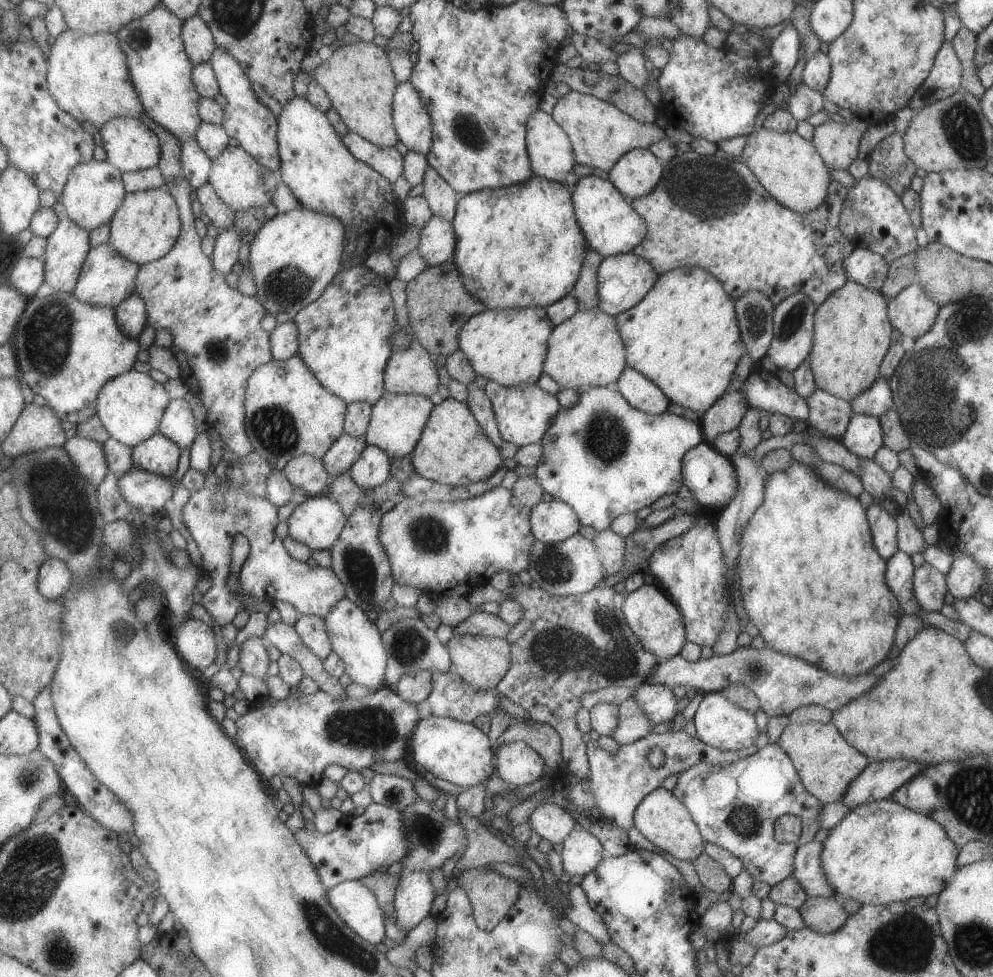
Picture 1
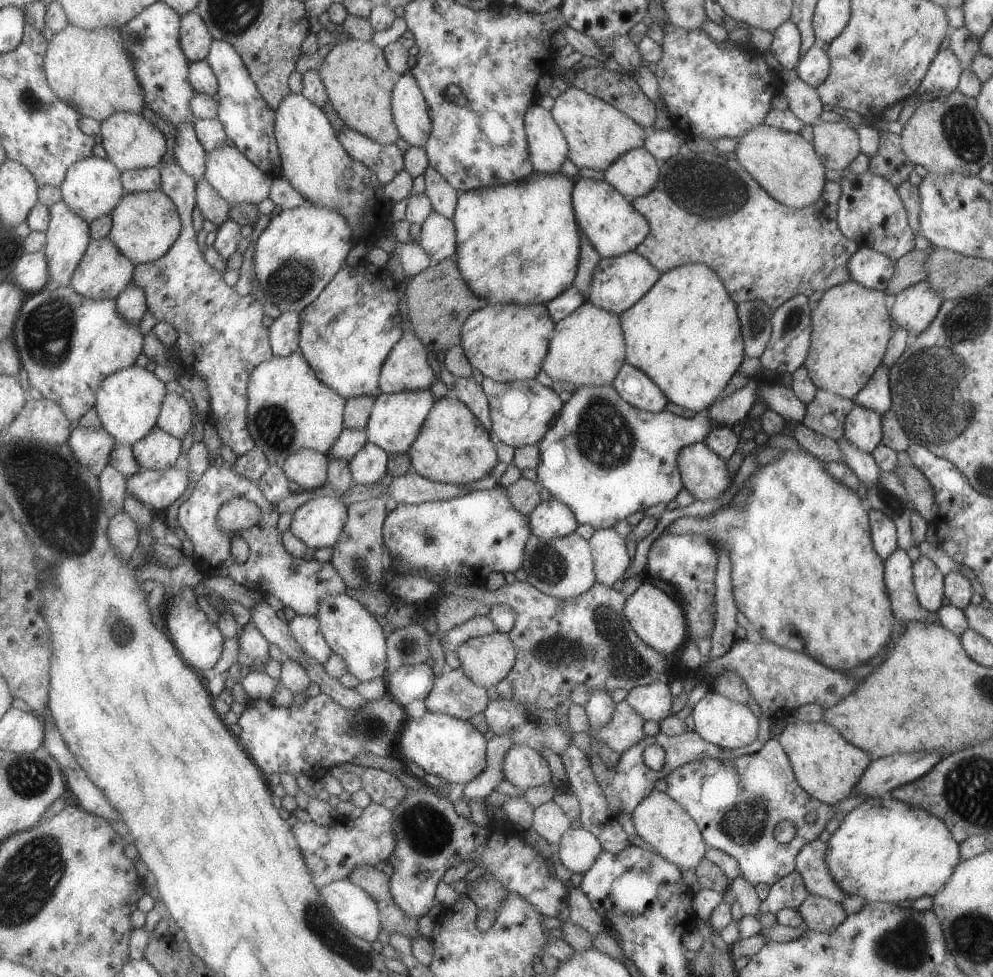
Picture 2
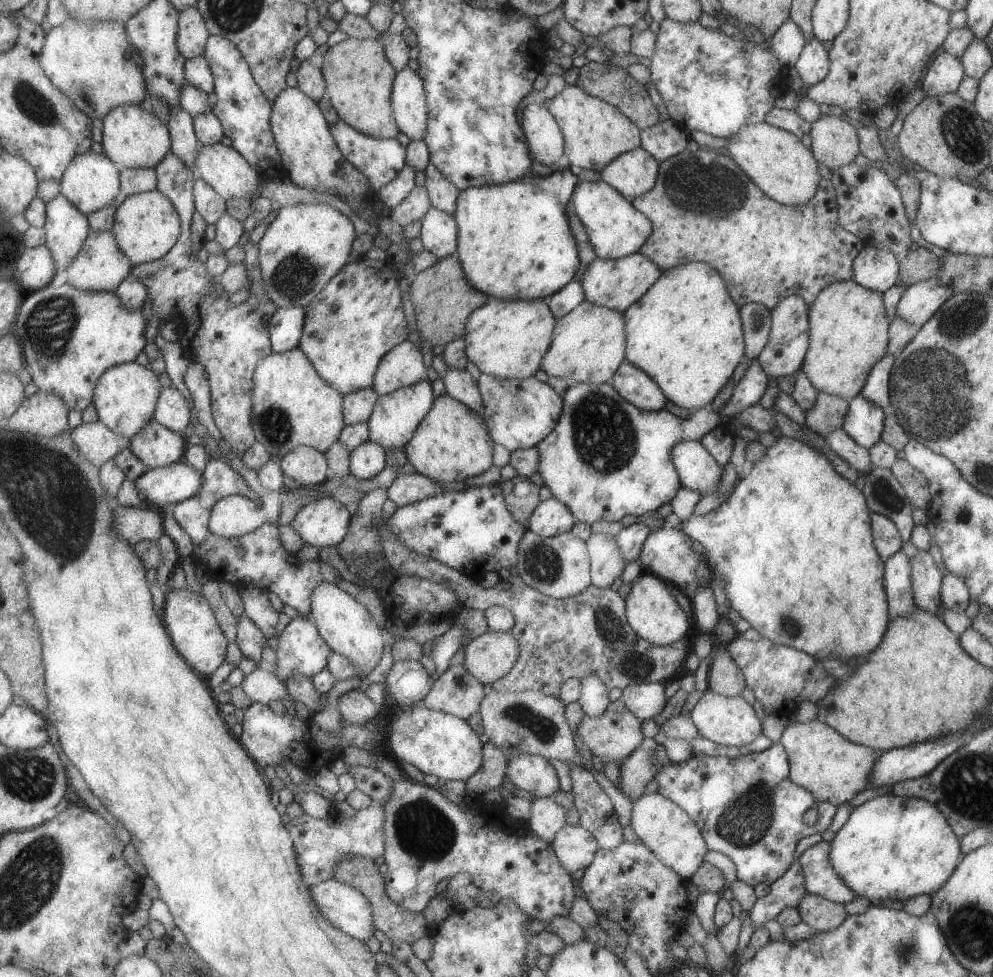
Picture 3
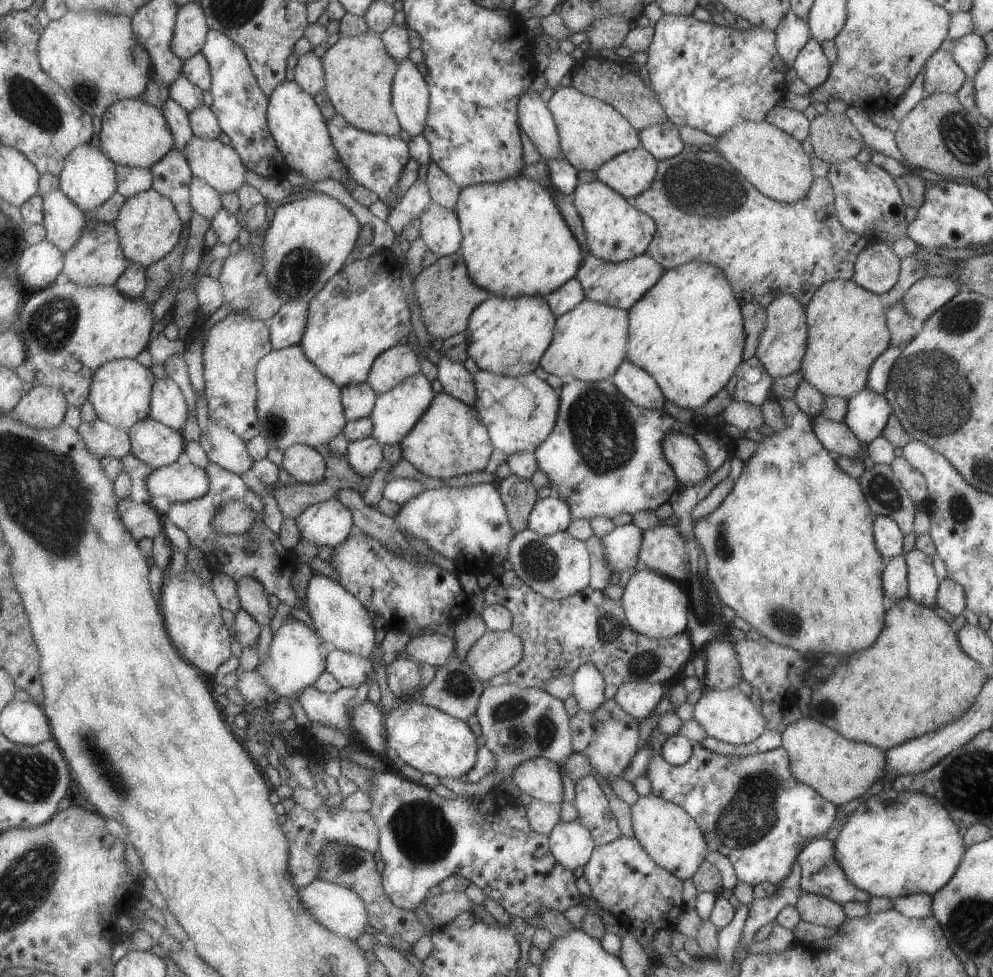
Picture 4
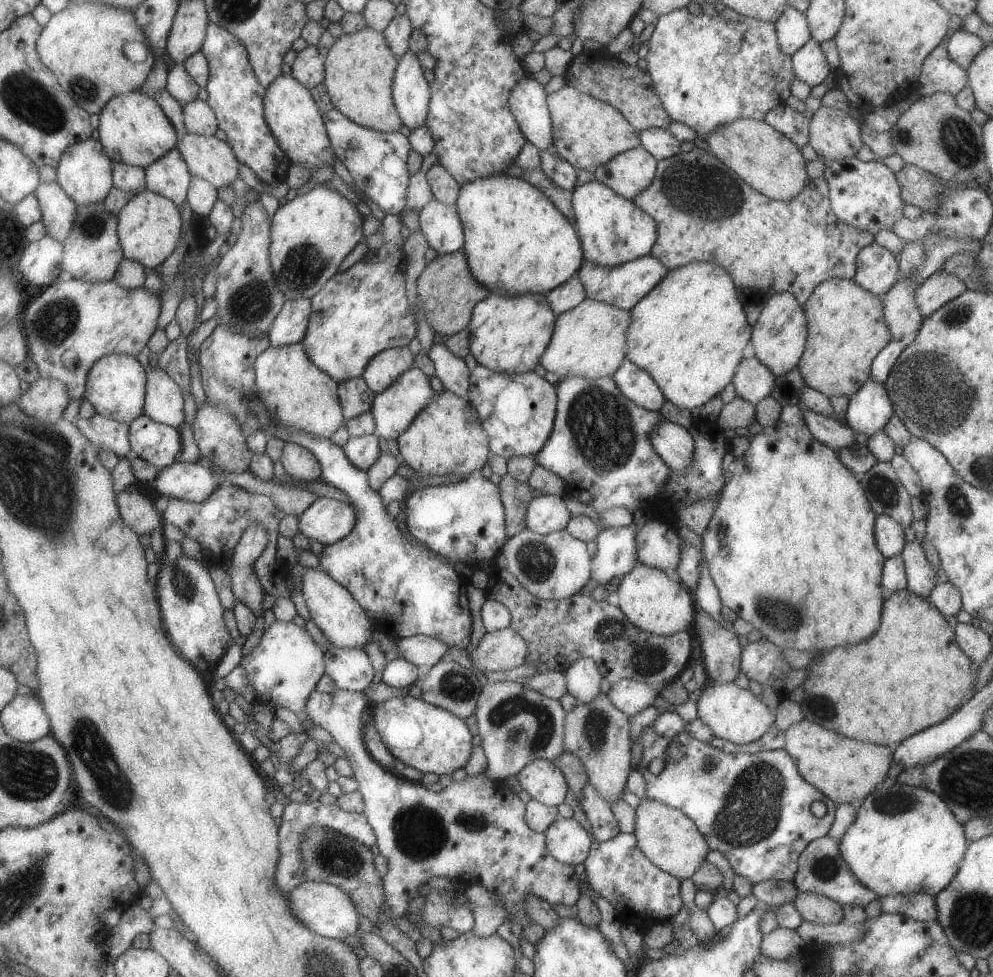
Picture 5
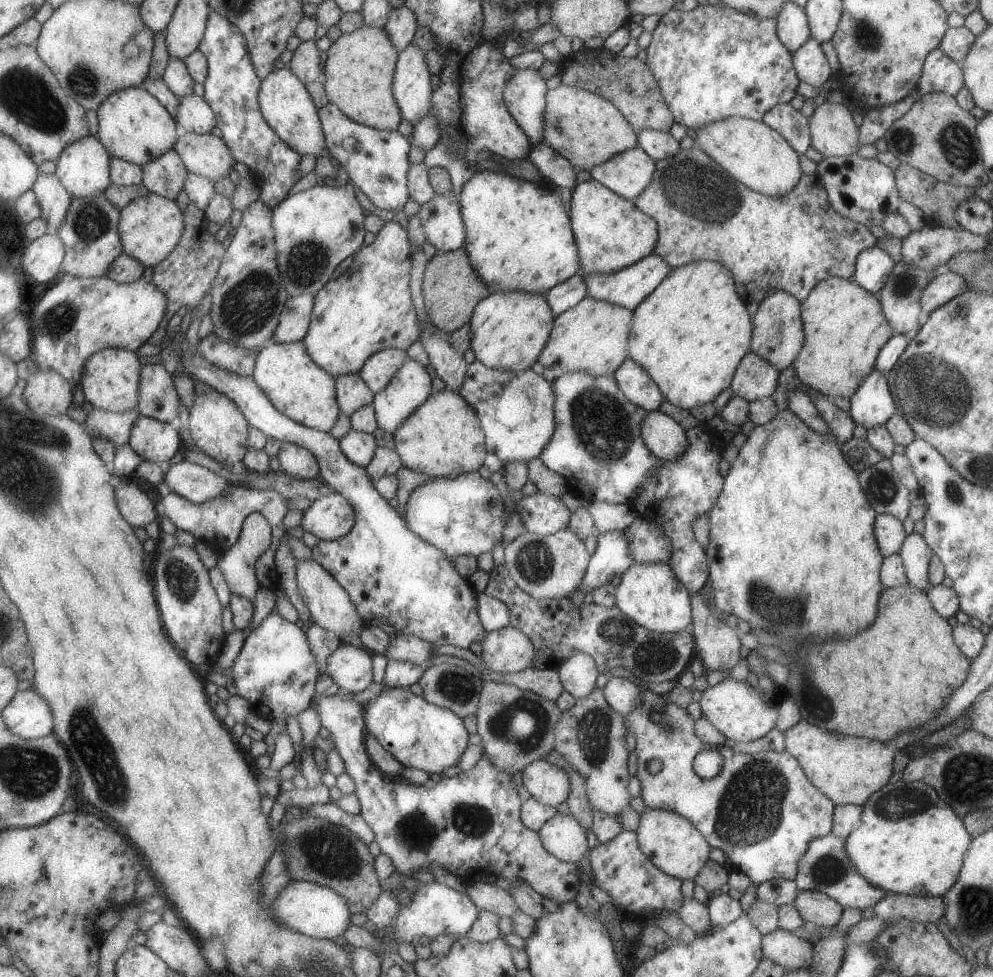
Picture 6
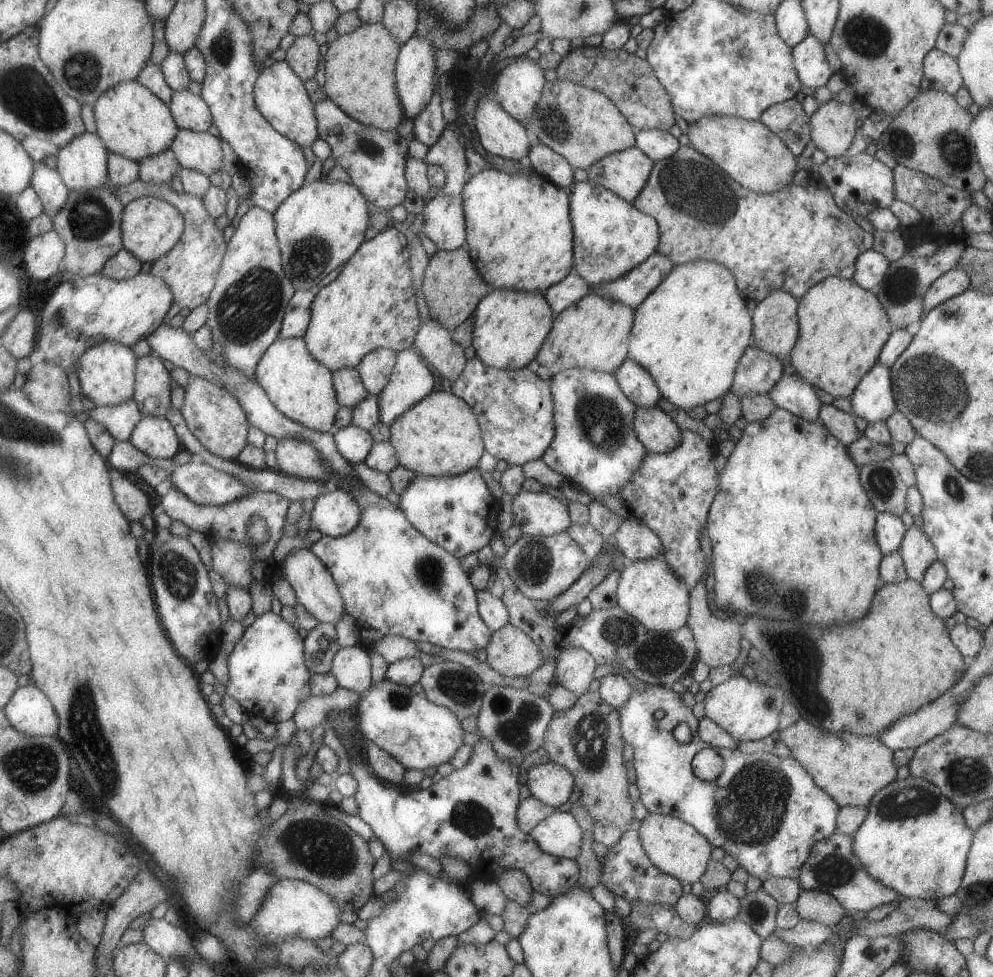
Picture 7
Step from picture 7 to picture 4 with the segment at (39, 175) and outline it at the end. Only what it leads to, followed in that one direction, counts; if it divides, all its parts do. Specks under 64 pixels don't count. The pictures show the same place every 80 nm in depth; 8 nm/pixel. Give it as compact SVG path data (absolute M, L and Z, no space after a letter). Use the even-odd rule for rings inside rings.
M58 187L42 195L48 240L55 242L63 253L69 252L83 237L87 227L84 210Z

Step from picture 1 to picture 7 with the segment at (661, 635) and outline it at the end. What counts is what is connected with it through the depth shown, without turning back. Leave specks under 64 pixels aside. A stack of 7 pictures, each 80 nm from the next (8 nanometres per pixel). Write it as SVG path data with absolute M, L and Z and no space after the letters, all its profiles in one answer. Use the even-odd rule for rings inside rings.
M662 554L645 560L626 562L617 580L617 607L635 618L646 630L671 632L687 623L689 591L685 580L680 578L665 562Z

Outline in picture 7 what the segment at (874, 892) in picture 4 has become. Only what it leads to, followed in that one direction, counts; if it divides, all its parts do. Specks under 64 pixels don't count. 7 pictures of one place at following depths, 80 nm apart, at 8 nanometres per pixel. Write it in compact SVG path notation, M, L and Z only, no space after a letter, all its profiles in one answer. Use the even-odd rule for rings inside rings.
M918 777L893 780L873 794L867 816L853 836L851 850L863 870L904 898L937 901L955 894L961 884L973 839L961 810L937 786Z

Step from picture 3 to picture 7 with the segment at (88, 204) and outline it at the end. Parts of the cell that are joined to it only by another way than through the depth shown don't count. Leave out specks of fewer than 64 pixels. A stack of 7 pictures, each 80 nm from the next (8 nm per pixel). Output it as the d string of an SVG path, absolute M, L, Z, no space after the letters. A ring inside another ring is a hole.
M85 132L59 152L57 170L70 190L101 187L108 181L107 152L97 134Z

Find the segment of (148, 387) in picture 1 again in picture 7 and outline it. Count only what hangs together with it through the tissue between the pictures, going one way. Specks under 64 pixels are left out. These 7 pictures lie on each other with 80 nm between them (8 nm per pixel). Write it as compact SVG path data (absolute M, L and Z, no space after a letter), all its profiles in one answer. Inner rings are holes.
M105 340L100 344L91 346L79 358L78 378L82 387L82 394L90 399L94 406L115 406L126 402L134 394L135 354L130 347Z

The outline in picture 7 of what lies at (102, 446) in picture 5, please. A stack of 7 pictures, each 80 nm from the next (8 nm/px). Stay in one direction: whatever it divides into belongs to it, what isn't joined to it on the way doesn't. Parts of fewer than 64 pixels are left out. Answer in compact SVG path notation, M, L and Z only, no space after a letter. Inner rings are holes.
M133 398L115 406L97 406L88 411L88 417L101 424L112 439L128 441L133 428L141 420L142 415Z

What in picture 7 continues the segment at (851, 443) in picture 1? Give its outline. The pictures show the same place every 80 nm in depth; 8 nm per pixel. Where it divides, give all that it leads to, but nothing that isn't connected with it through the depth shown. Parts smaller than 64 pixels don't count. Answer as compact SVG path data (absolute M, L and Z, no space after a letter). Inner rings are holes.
M879 362L863 374L850 397L853 416L867 422L884 422L896 412L890 374L889 368Z

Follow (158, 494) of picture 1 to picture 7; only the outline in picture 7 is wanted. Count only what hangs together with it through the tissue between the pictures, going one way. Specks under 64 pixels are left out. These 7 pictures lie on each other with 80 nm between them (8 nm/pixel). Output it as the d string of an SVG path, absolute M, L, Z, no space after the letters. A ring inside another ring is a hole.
M199 460L181 464L168 473L171 484L199 505L223 506L243 498L245 494L255 494L255 490L245 486L241 480Z

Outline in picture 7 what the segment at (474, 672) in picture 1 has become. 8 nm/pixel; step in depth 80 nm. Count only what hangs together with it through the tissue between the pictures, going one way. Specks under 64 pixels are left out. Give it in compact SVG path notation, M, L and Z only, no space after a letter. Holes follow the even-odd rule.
M508 623L491 633L485 653L487 666L507 678L529 677L543 664L537 644Z

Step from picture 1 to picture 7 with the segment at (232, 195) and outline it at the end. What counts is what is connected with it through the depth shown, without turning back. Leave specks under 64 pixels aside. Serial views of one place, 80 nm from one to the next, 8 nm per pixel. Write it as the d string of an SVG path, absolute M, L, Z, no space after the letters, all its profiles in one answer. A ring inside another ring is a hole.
M177 128L169 150L179 166L205 174L207 178L222 169L221 142L207 131L199 133Z

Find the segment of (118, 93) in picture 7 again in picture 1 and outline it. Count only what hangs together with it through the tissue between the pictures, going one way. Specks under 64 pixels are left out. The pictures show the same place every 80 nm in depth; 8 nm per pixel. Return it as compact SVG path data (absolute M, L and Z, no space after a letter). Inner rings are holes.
M117 117L107 121L98 132L105 160L123 173L157 166L160 159L158 137L140 119Z

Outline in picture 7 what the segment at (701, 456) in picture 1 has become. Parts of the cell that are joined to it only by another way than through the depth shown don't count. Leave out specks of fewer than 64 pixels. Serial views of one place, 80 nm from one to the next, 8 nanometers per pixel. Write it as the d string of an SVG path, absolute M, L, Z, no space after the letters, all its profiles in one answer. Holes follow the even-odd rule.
M639 406L633 412L633 432L646 452L671 452L681 442L680 430L659 408Z

